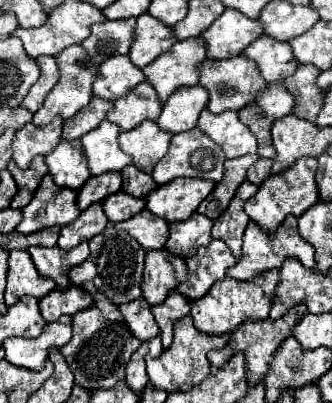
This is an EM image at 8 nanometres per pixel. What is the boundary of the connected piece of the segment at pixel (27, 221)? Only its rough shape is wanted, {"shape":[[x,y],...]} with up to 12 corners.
{"shape":[[46,175],[22,209],[20,233],[68,225],[76,191]]}

